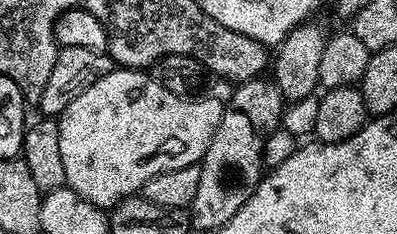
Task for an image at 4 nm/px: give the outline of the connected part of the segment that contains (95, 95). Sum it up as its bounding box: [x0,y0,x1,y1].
[58,69,225,209]

